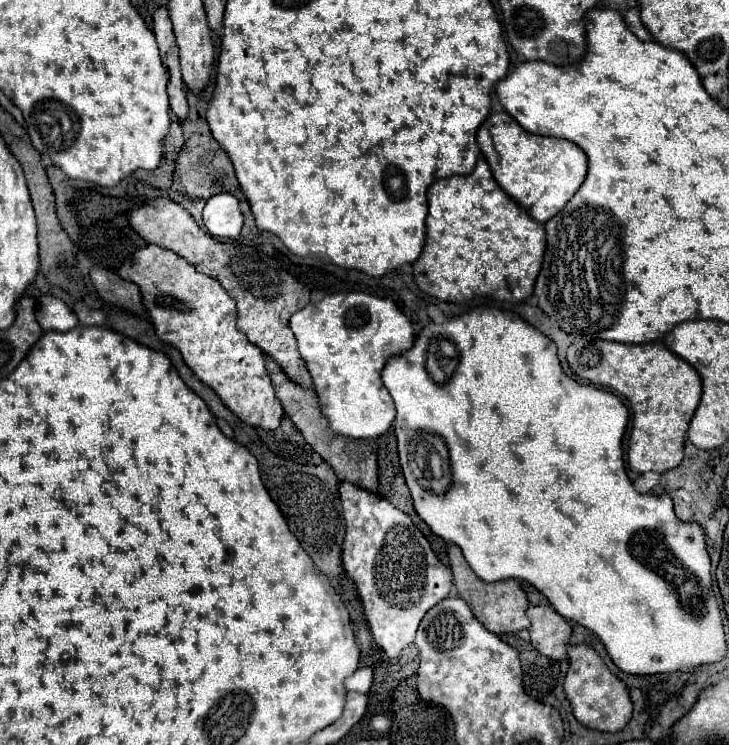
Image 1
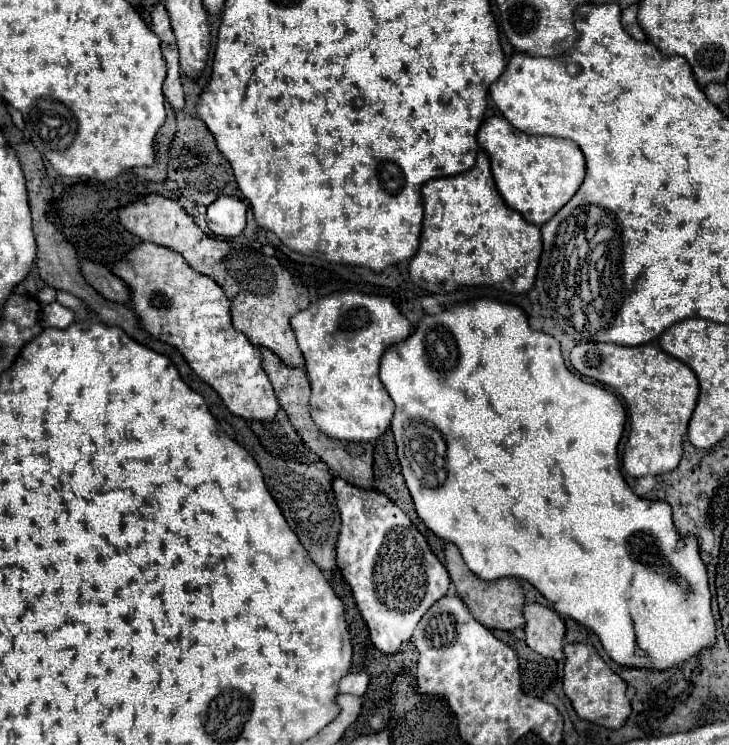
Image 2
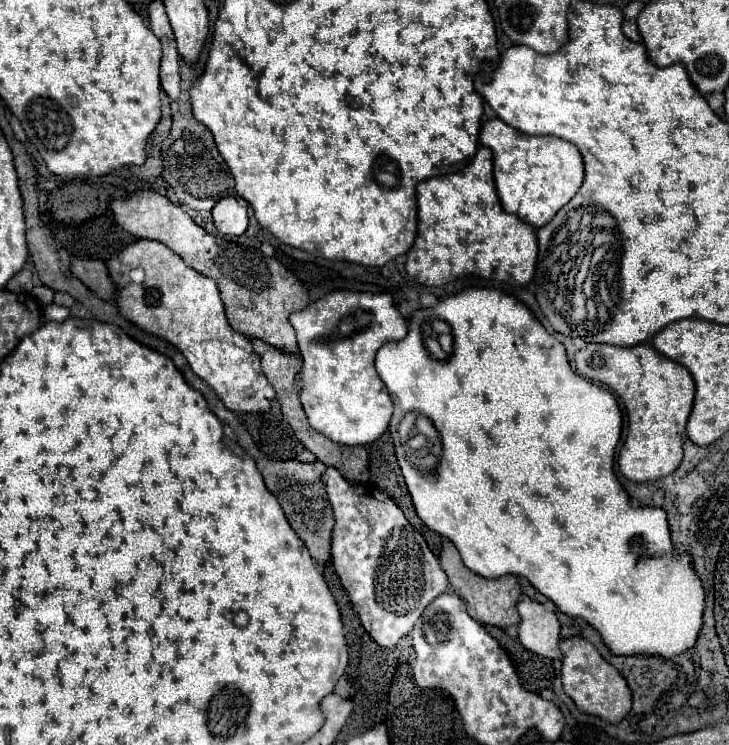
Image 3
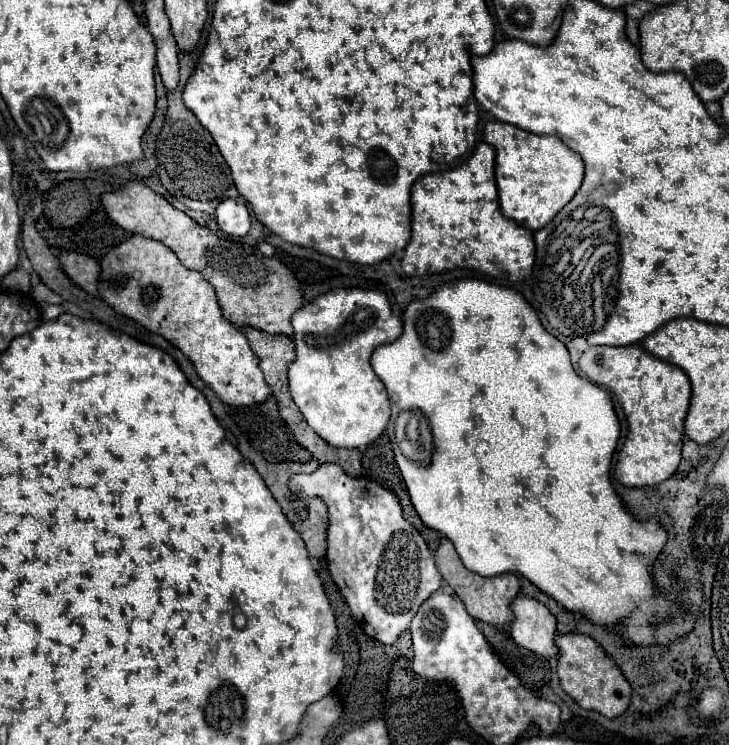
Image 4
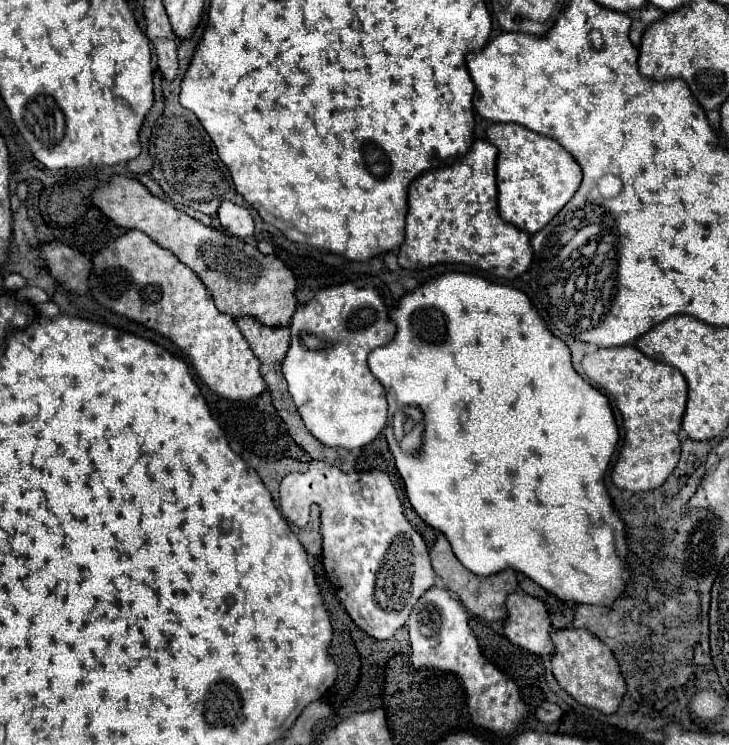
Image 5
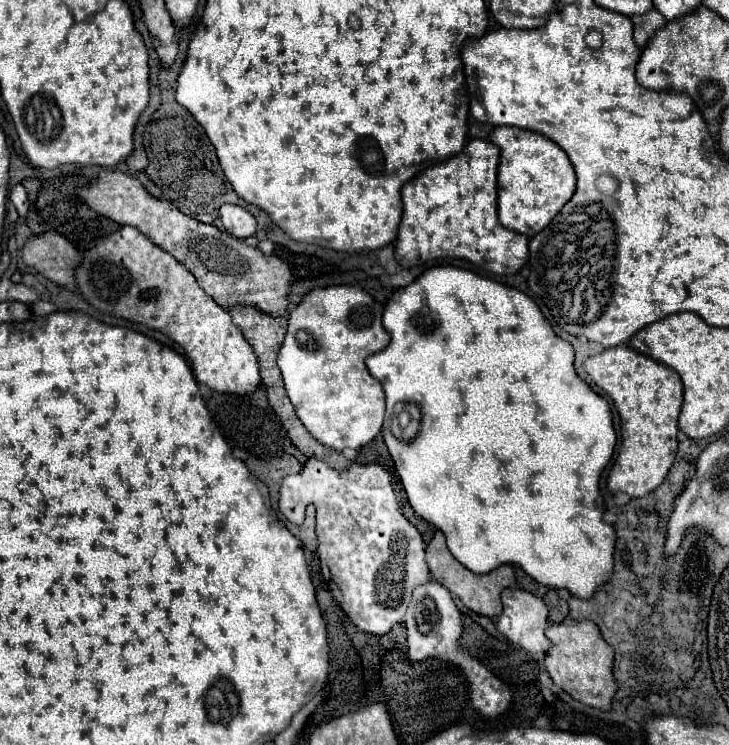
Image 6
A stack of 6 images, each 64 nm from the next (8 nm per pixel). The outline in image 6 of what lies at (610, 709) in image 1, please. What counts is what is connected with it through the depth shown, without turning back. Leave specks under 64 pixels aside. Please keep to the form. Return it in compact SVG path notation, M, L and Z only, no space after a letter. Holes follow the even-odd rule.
M590 620L550 624L546 628L546 636L552 642L552 648L546 654L546 670L554 684L586 706L610 710L614 694L618 690L612 676L612 648L604 642L596 624Z

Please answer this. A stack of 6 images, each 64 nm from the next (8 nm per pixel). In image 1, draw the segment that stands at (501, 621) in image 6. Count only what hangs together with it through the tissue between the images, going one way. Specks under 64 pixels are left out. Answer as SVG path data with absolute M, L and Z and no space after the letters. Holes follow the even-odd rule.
M530 606L526 614L532 622L532 646L552 660L568 660L566 648L572 626L552 606Z

